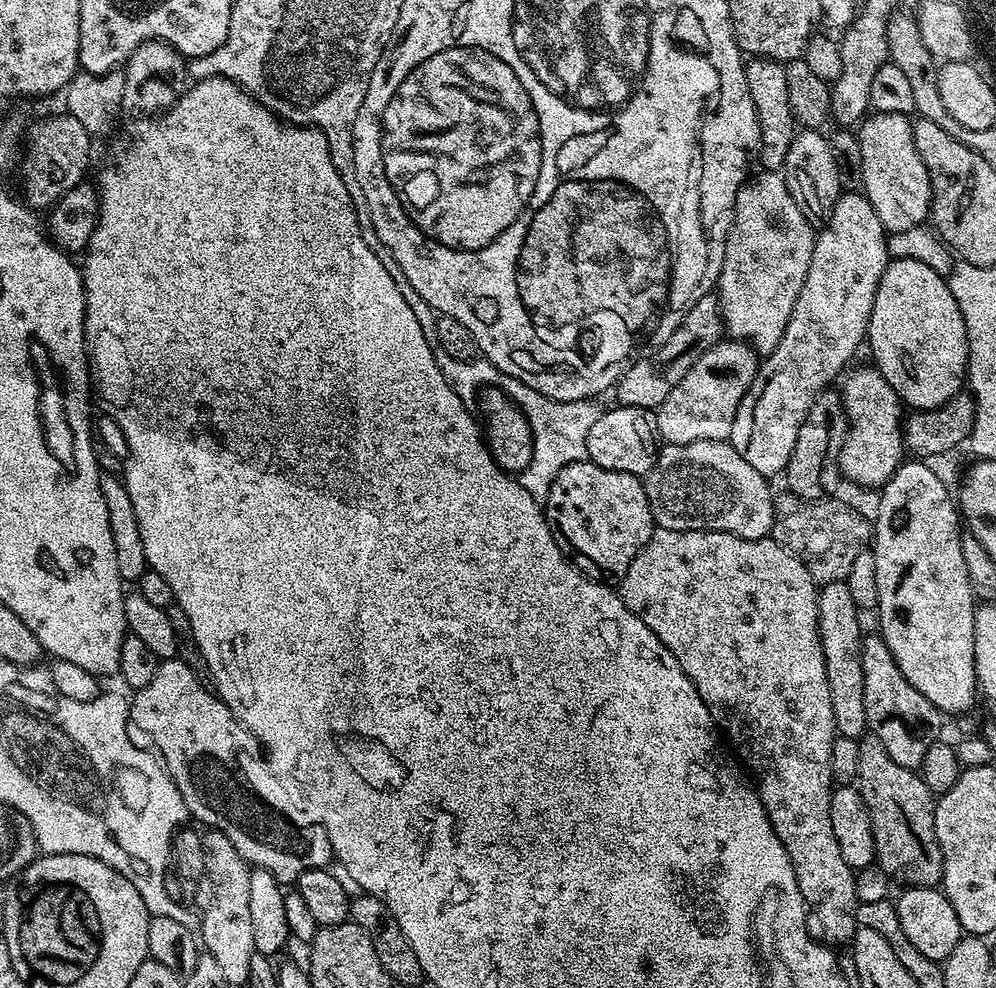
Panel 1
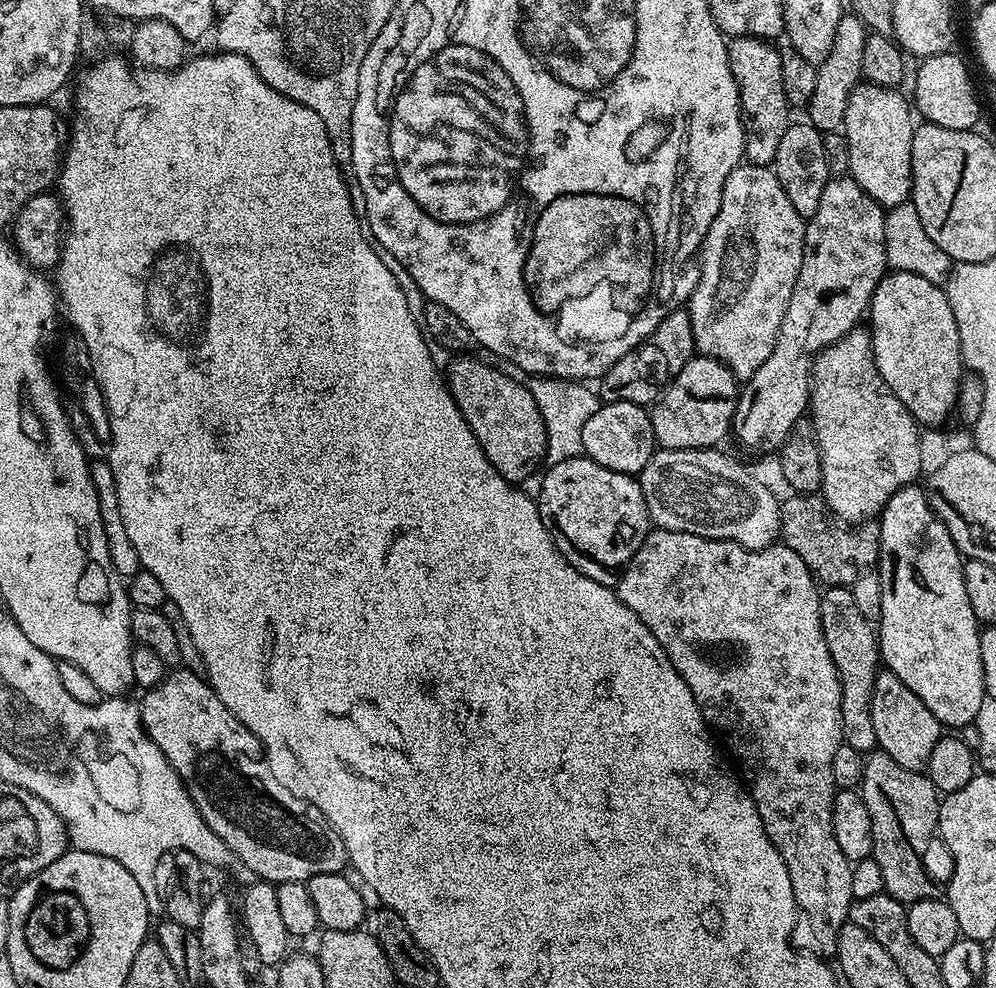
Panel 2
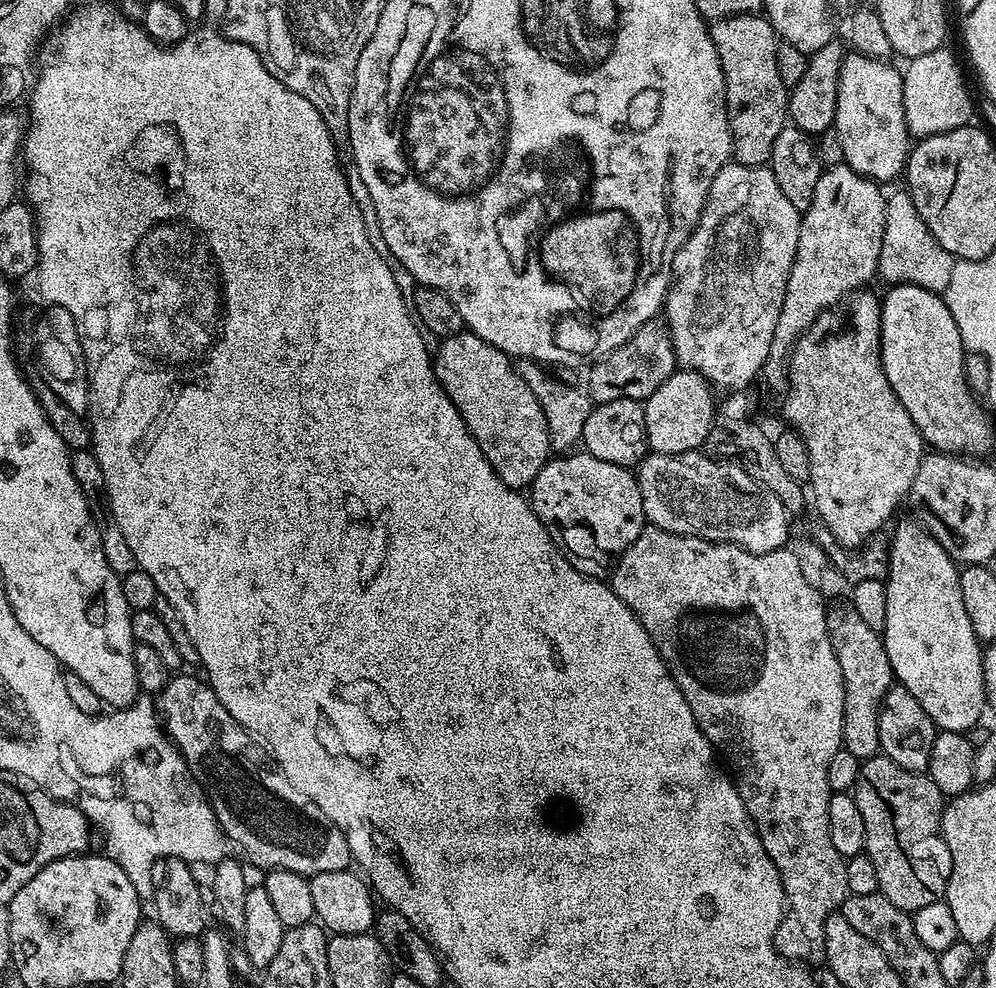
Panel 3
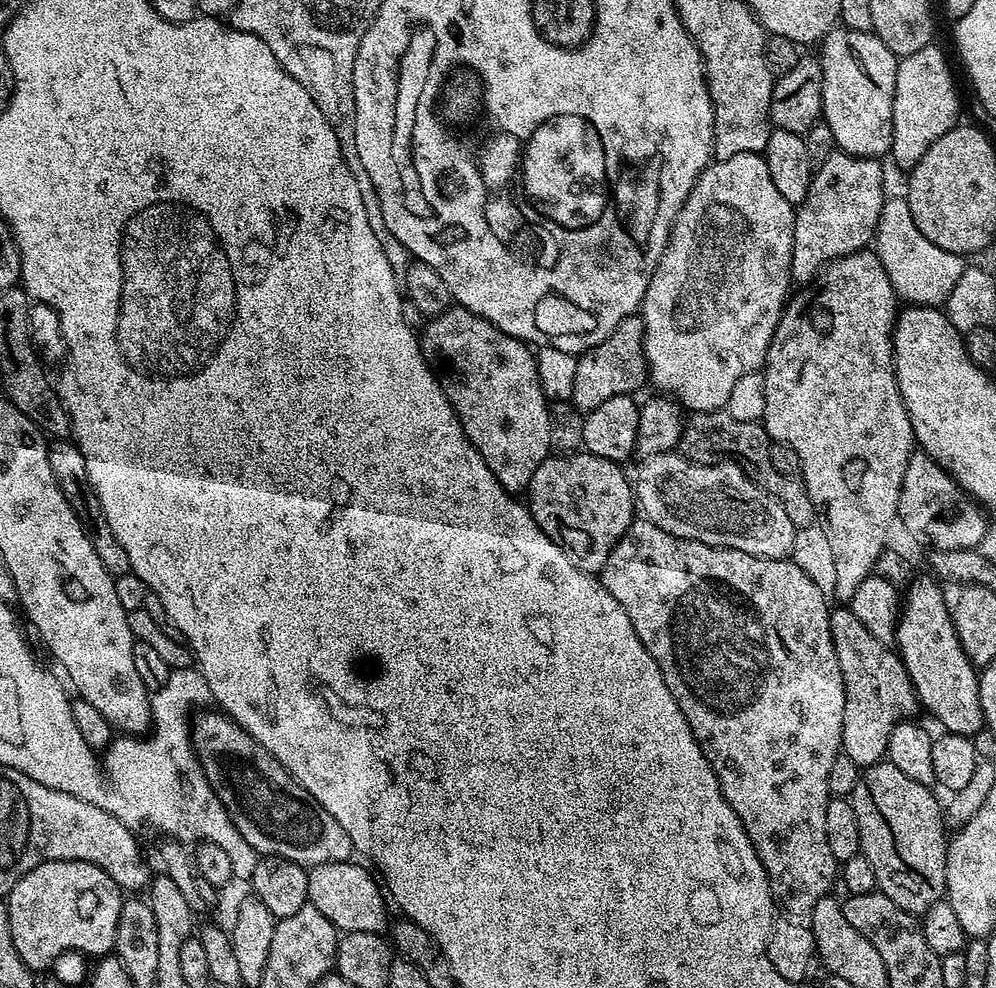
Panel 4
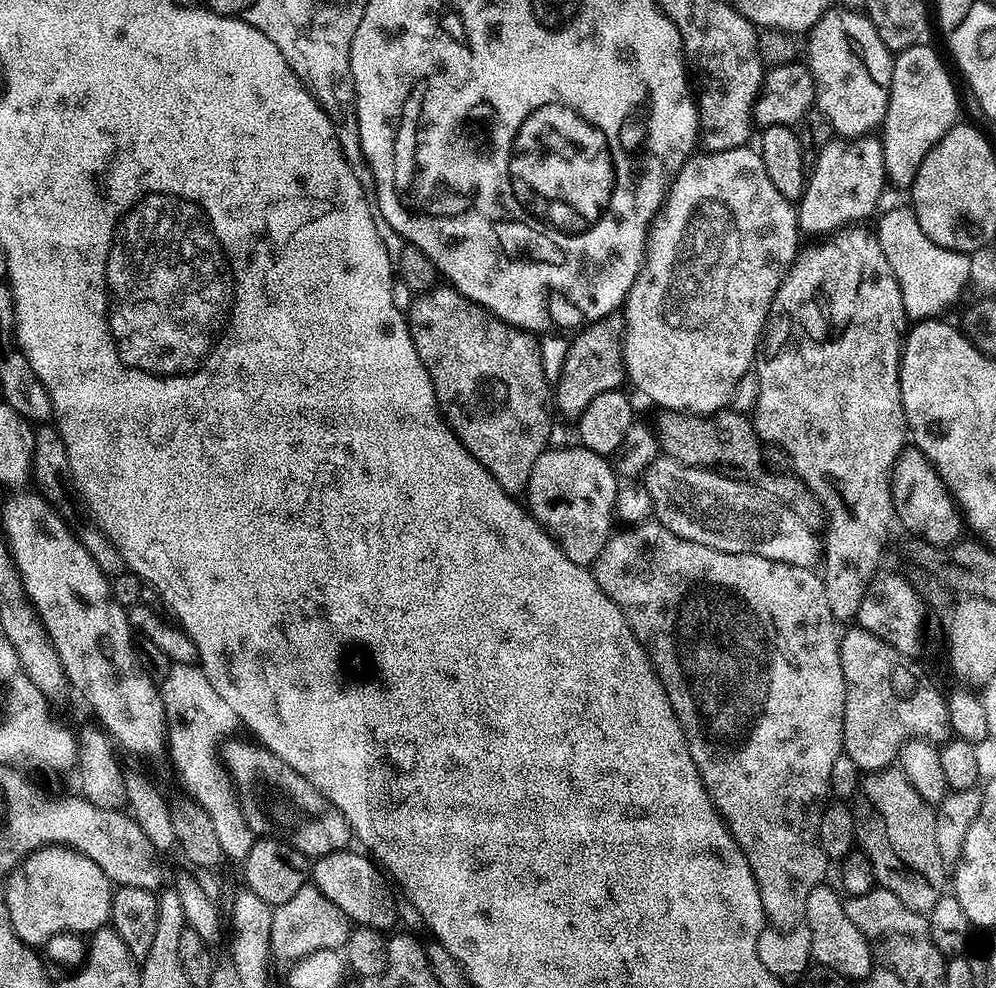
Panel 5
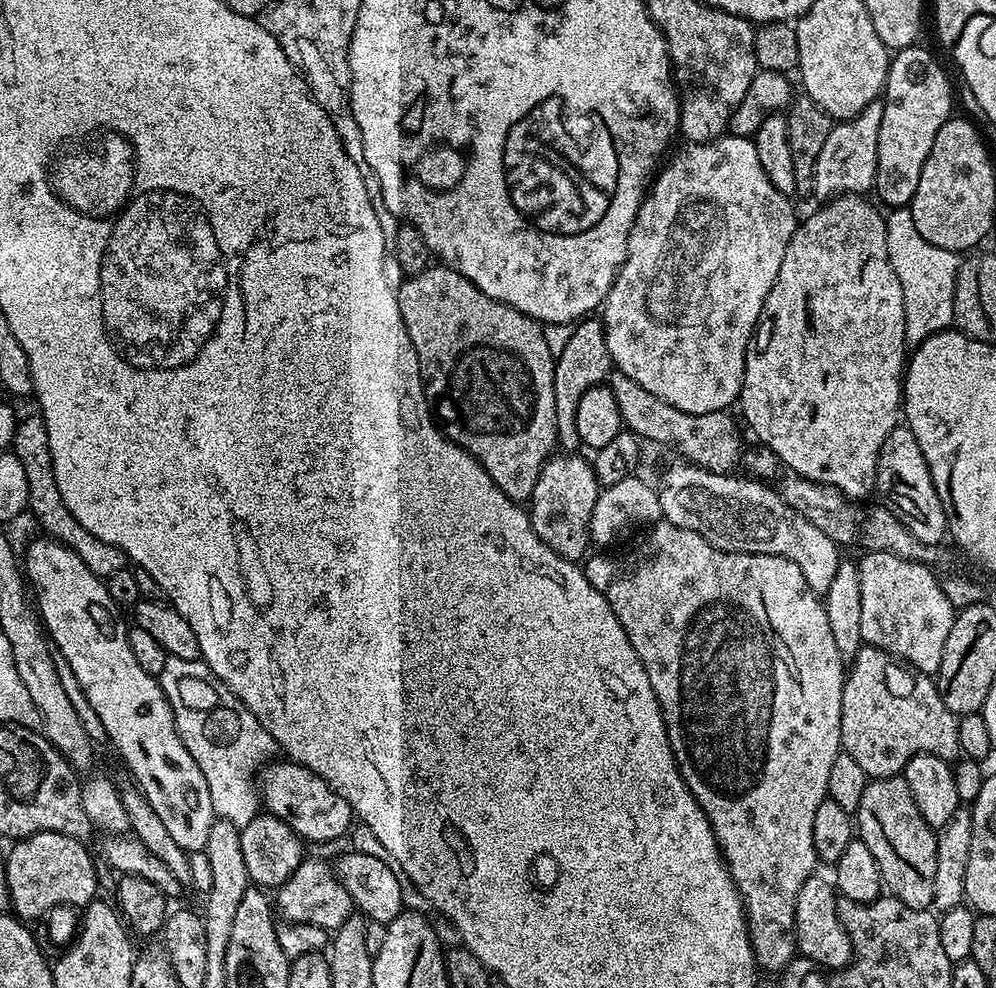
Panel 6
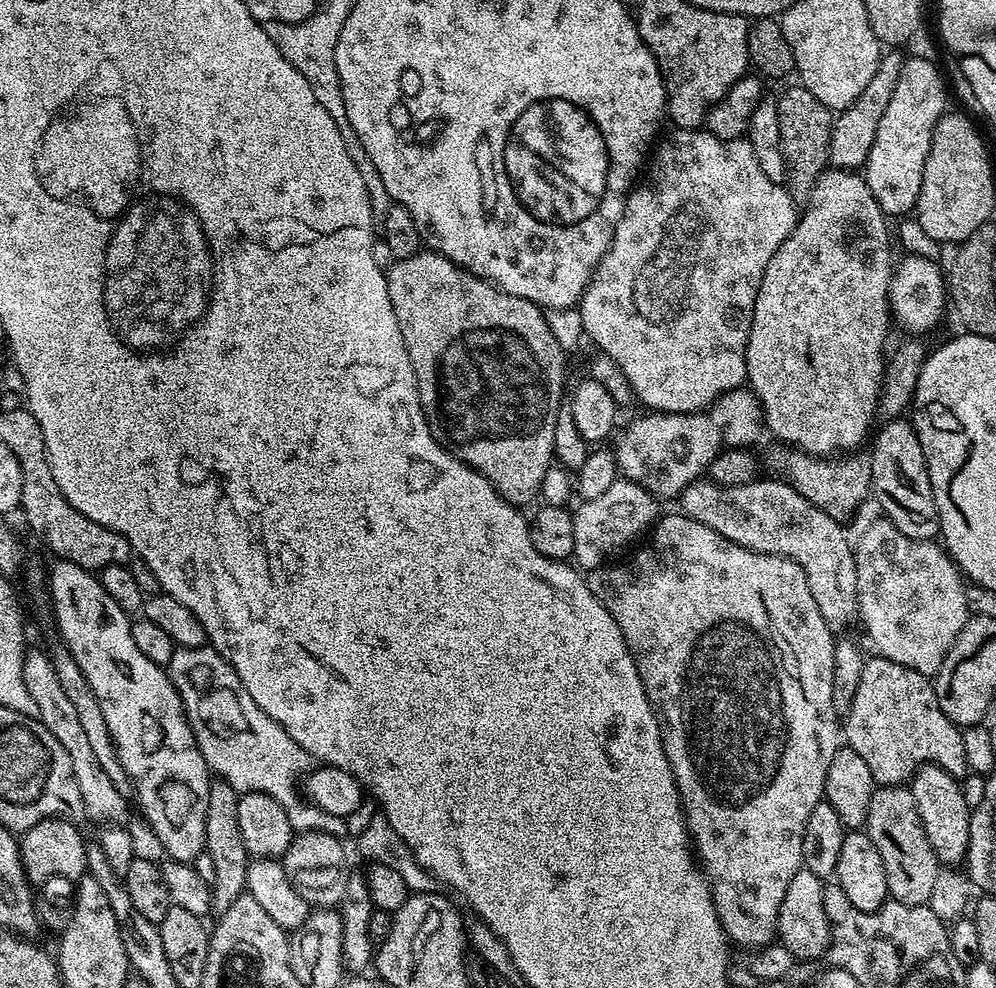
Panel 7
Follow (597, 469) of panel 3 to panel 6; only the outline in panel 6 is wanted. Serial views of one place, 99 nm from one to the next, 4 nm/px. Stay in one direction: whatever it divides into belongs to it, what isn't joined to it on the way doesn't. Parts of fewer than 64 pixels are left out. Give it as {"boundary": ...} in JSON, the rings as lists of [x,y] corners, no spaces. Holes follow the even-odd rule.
{"boundary":[[[556,454],[544,464],[538,486],[534,486],[530,515],[538,538],[542,538],[542,542],[563,560],[580,562],[585,559],[587,548],[590,548],[588,527],[591,514],[601,491],[591,463],[583,460],[580,454]]]}

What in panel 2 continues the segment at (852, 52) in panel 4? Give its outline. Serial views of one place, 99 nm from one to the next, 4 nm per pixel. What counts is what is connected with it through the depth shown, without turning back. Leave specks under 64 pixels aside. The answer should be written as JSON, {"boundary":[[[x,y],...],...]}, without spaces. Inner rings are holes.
{"boundary":[[[861,82],[857,84],[850,94],[850,102],[846,106],[846,118],[844,119],[843,133],[850,146],[850,166],[847,175],[874,202],[878,202],[885,210],[892,209],[899,204],[909,203],[912,194],[912,159],[910,158],[910,142],[912,141],[912,129],[914,127],[914,108],[903,96],[903,91],[895,88],[883,88],[877,84]]]}

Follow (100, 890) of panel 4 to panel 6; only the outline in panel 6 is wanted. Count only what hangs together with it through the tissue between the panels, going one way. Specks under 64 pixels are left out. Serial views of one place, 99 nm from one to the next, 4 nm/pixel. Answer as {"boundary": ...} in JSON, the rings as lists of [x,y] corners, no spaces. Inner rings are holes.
{"boundary":[[[45,830],[17,840],[11,847],[2,870],[8,883],[11,911],[19,919],[33,922],[39,916],[47,917],[59,903],[72,904],[80,910],[97,899],[96,860],[88,853],[88,844],[55,830]]]}

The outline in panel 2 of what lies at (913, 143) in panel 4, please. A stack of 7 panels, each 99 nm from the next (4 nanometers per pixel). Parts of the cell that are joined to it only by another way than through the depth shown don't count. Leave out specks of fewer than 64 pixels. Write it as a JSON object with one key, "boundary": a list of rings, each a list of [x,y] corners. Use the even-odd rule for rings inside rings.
{"boundary":[[[949,50],[942,54],[925,56],[919,61],[920,69],[916,72],[916,100],[914,96],[914,108],[920,112],[929,124],[937,124],[946,130],[972,130],[977,127],[980,120],[980,104],[976,101],[976,92],[972,89],[972,76],[968,68],[955,56],[955,51]]]}

